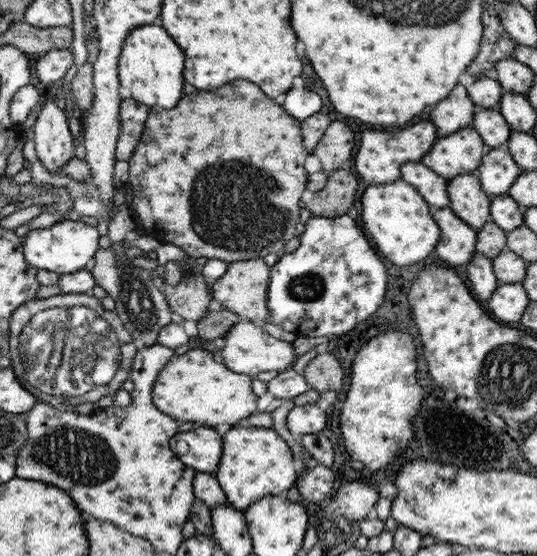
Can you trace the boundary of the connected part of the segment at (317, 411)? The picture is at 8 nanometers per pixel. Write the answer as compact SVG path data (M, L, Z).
M321 401L293 406L286 417L286 429L291 434L315 434L324 430L325 405Z

